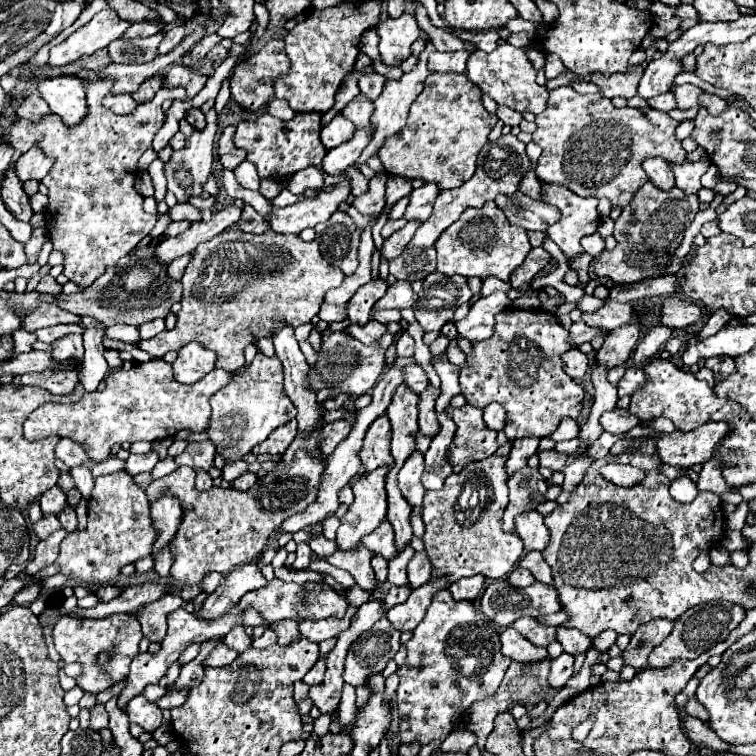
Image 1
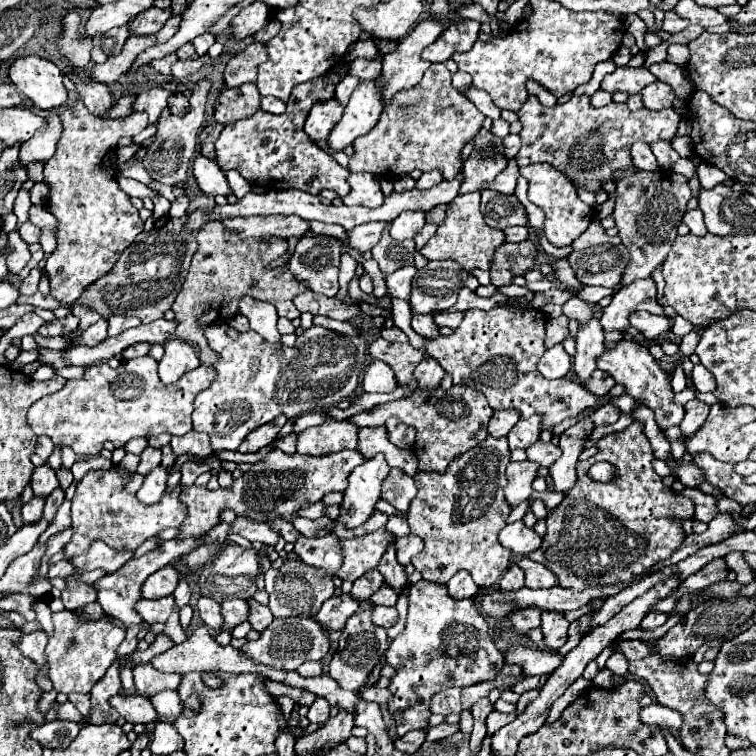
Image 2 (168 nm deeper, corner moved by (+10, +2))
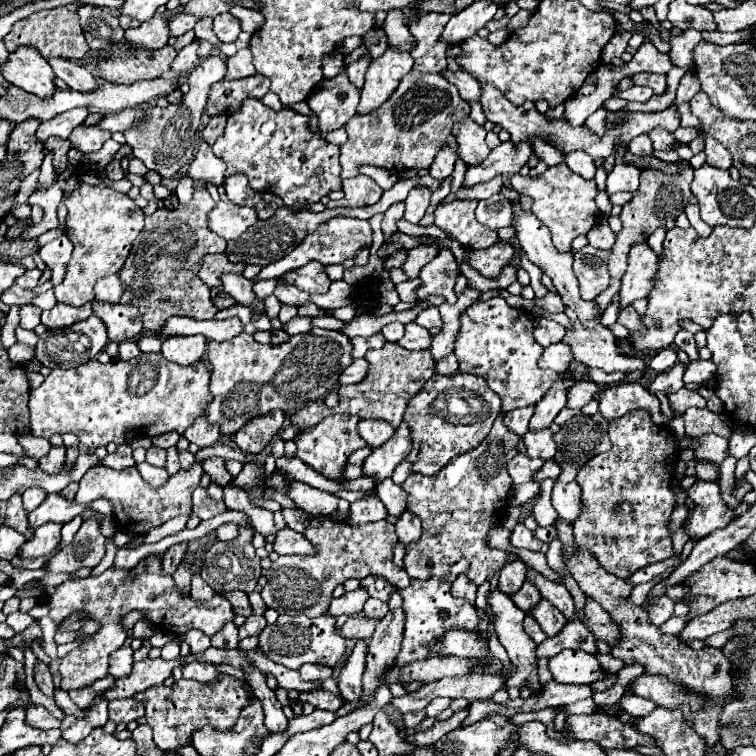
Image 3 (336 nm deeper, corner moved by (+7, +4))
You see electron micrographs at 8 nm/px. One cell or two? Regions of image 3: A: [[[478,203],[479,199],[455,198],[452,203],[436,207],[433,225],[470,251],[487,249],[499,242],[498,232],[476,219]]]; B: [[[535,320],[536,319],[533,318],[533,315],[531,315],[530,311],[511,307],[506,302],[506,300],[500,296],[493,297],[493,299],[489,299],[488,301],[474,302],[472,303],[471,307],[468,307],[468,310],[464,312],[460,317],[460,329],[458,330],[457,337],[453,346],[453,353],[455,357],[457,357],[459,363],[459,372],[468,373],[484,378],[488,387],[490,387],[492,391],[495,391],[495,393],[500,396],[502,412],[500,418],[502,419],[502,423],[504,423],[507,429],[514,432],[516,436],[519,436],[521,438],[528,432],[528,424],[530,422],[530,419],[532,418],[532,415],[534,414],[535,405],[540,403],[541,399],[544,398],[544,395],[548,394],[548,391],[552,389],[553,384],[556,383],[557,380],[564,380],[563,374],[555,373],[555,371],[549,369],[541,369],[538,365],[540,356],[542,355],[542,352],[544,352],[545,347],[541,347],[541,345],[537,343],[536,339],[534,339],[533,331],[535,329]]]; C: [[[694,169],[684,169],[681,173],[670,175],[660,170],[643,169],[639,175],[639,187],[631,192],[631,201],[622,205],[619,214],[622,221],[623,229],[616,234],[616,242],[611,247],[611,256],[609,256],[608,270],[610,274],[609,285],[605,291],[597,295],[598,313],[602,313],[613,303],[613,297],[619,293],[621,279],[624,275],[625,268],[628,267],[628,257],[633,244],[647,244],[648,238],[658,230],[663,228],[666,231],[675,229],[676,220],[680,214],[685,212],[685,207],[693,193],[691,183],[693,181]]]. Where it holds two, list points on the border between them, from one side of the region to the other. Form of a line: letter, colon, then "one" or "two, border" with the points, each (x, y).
A: one
B: two, border (534, 406), (528, 405), (512, 408), (502, 413)
C: one

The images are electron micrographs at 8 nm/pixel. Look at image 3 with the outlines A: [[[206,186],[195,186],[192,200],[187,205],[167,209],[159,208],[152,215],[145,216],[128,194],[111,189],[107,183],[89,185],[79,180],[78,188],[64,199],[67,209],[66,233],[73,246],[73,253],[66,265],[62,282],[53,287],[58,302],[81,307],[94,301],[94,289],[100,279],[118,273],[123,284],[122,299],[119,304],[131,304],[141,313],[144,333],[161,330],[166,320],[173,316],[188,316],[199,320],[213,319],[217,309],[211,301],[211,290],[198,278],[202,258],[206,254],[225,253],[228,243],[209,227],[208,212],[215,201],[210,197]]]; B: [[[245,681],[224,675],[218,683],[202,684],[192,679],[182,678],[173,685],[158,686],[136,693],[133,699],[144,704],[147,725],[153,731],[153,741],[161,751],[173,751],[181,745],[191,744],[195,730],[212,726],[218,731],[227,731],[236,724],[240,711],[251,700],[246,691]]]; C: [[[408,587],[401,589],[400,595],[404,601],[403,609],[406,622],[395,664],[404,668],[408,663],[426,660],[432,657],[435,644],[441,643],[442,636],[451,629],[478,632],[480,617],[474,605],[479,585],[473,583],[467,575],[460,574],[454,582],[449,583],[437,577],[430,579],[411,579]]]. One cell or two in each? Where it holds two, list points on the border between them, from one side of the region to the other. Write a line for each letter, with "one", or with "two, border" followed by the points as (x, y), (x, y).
A: two, border (145, 216), (143, 227), (135, 237), (119, 272)
B: one
C: two, border (451, 583), (450, 592), (454, 596), (465, 598), (473, 604)

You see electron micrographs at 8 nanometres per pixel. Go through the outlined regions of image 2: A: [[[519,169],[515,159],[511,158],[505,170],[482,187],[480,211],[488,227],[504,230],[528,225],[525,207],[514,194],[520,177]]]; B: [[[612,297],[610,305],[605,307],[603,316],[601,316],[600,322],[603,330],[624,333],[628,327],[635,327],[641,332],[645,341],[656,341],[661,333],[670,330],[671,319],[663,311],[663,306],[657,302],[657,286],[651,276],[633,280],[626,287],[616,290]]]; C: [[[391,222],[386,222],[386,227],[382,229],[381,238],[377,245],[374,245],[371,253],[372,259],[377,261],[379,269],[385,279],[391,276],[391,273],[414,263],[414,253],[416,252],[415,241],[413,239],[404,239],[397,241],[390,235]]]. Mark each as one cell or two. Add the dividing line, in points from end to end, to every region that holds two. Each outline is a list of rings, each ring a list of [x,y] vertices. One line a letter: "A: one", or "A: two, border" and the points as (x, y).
A: two, border (482, 190), (490, 189), (504, 194), (513, 194)
B: two, border (669, 318), (651, 311), (635, 310), (628, 315), (630, 325)
C: one

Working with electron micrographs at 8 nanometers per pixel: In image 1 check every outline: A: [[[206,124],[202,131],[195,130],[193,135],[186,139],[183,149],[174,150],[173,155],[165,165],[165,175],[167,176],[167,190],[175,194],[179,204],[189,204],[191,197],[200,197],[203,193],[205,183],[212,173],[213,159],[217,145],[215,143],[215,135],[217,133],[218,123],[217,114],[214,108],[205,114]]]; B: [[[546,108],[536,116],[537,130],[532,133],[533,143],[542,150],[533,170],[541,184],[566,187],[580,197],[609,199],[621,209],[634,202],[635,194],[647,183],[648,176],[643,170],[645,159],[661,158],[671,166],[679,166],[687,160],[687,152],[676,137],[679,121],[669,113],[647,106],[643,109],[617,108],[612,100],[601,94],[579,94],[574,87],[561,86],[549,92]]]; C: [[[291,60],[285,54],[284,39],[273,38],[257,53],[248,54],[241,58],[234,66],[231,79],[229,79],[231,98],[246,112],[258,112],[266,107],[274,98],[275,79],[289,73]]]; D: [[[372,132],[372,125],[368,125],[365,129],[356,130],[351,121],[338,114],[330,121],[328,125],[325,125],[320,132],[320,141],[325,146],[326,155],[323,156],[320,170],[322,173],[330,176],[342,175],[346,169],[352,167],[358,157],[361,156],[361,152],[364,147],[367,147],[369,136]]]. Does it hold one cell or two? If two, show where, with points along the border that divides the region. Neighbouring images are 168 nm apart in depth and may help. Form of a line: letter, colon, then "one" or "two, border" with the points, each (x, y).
A: one
B: one
C: one
D: two, border (355, 129), (350, 139), (326, 150)

